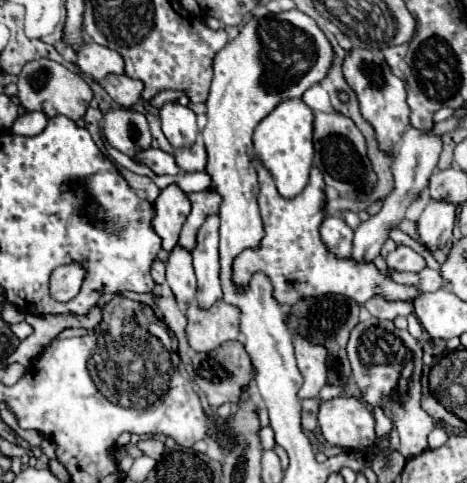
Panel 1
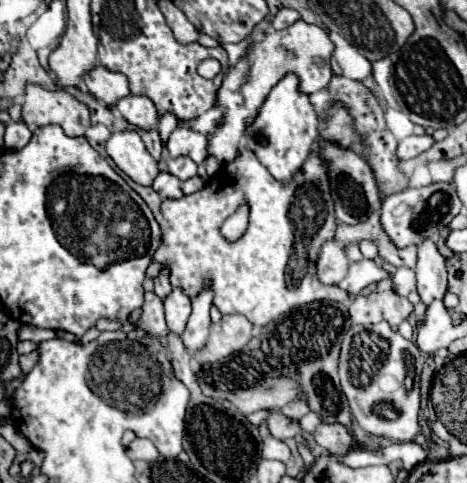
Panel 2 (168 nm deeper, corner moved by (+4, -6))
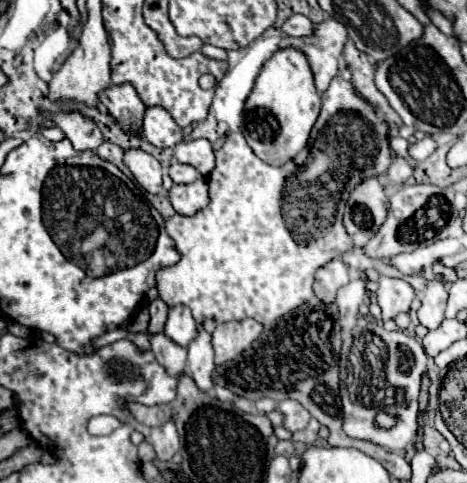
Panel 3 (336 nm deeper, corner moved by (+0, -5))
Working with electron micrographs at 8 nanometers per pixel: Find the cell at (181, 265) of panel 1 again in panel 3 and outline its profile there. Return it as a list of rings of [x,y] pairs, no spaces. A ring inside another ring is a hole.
[[[176,305],[170,309],[164,333],[182,347],[186,347],[196,337],[196,321],[192,319],[192,313],[186,305]]]

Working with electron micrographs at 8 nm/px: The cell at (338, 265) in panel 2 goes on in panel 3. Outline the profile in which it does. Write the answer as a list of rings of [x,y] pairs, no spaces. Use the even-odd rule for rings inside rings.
[[[332,259],[324,267],[320,267],[320,271],[316,273],[314,291],[324,303],[330,303],[338,287],[342,287],[348,281],[350,281],[350,273],[348,273],[346,263],[342,259]]]

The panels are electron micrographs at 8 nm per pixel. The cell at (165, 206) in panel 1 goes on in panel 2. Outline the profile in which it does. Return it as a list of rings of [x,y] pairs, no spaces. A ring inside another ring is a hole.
[[[162,270],[162,274],[154,280],[154,284],[156,284],[154,294],[156,294],[160,300],[164,300],[164,296],[168,296],[168,292],[172,290],[172,286],[170,286],[170,282],[168,282],[168,270]]]

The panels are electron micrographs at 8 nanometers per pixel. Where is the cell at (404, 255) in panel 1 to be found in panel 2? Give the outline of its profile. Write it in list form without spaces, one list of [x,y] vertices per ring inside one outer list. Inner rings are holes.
[[[398,268],[396,274],[390,276],[390,280],[392,280],[392,290],[398,296],[408,296],[412,290],[416,290],[416,276],[414,270],[410,268]]]

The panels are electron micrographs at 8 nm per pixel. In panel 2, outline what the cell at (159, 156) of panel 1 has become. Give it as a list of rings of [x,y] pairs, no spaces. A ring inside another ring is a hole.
[[[162,172],[162,174],[158,174],[158,178],[154,180],[154,190],[162,196],[162,198],[182,198],[184,196],[184,192],[182,192],[182,188],[180,188],[180,180],[176,178],[176,176],[172,176],[172,174],[168,174],[168,172]]]

